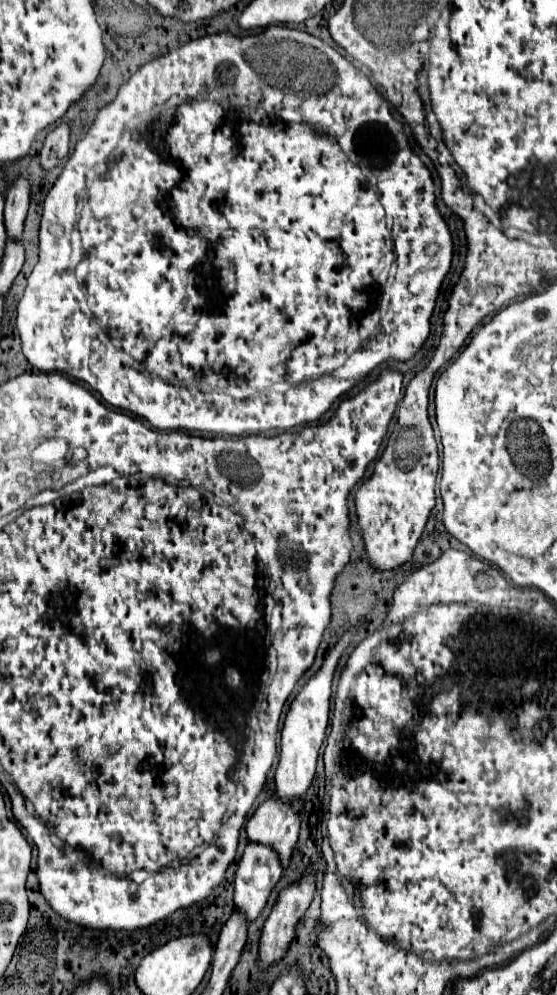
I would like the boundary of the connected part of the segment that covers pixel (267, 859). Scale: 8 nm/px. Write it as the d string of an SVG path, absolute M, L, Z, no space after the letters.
M247 844L235 872L235 906L245 912L249 922L261 914L281 872L281 860L277 860L273 848L265 848L265 844Z

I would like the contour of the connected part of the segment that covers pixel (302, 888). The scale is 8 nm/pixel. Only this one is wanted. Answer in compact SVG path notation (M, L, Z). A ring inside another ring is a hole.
M307 868L303 874L301 874L301 880L299 882L293 882L289 886L285 886L279 896L277 896L277 902L269 914L269 918L265 920L265 928L263 928L263 936L261 936L261 968L267 968L269 964L273 964L275 960L279 960L289 942L293 940L293 932L295 932L295 924L299 922L299 918L305 914L305 910L309 908L311 900L313 900L313 894L315 894L315 874L317 870L315 868Z

